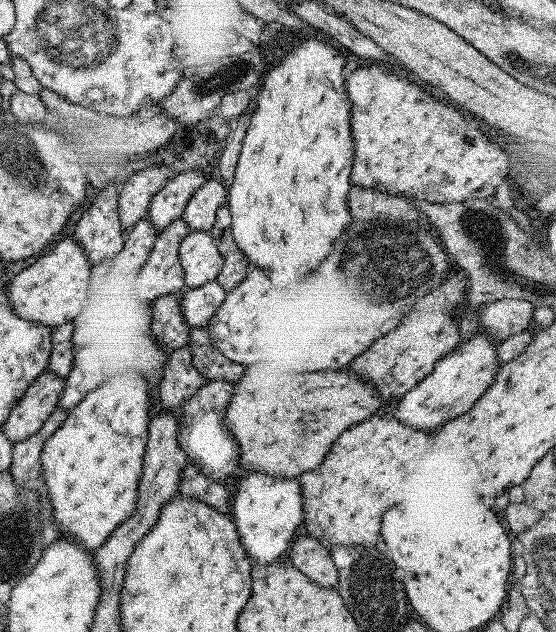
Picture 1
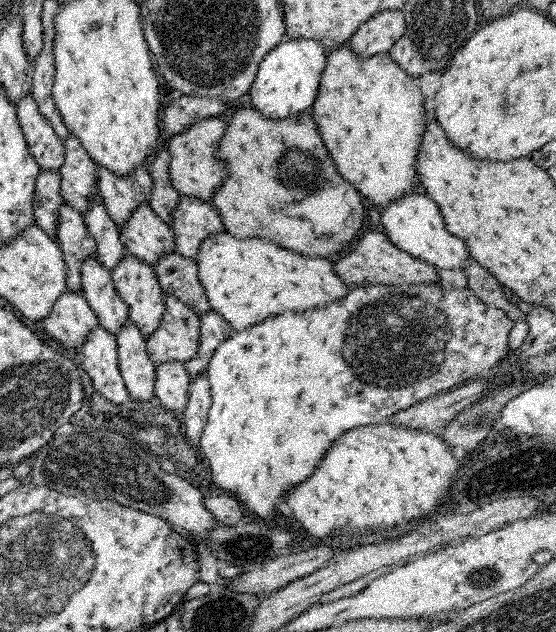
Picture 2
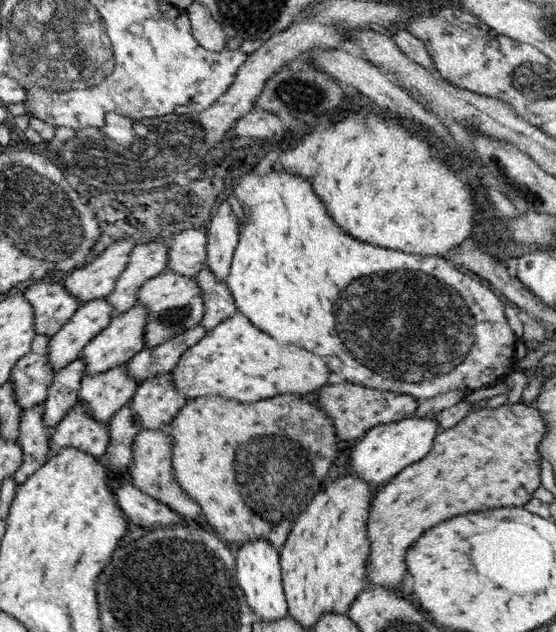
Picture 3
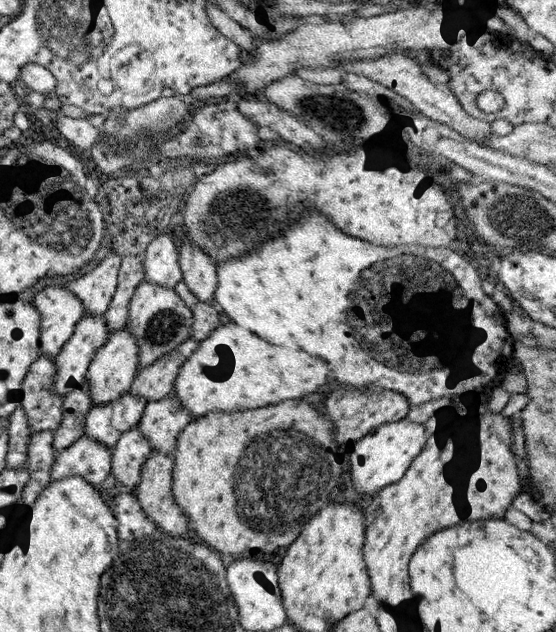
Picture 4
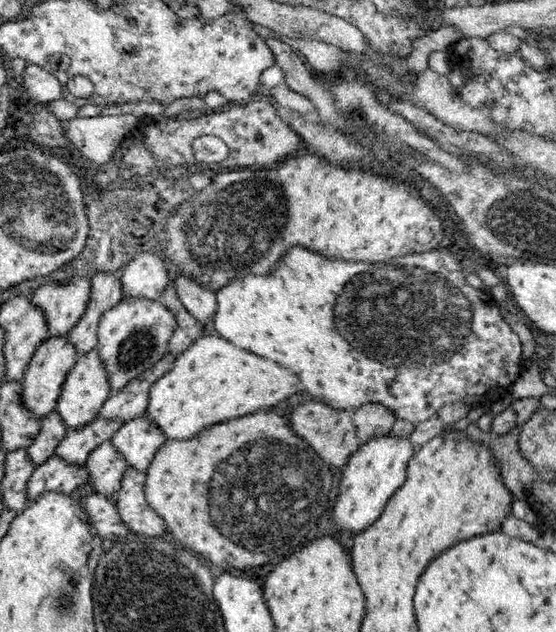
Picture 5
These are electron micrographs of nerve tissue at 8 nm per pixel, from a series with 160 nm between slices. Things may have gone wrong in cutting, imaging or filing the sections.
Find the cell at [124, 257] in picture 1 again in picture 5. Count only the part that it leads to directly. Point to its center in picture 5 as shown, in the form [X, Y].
[42, 382]

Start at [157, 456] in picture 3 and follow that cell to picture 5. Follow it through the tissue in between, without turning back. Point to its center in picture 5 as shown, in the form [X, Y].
[134, 511]

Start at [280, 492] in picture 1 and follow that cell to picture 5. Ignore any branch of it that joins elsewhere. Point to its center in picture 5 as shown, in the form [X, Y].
[249, 627]

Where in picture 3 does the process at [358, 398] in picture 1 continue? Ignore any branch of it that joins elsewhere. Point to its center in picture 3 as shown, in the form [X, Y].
[245, 471]

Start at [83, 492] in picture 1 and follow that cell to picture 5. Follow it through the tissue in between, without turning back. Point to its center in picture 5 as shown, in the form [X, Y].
[34, 611]

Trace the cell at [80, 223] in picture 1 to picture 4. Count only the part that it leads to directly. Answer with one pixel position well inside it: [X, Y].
[60, 310]

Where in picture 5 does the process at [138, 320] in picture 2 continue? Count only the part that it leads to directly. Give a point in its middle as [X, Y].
[86, 387]

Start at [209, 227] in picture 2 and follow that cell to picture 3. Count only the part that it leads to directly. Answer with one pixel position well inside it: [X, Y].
[156, 401]

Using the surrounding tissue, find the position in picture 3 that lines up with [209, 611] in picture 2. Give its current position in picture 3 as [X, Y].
[233, 25]

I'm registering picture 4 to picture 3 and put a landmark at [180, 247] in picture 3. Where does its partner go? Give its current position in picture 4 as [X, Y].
[161, 239]

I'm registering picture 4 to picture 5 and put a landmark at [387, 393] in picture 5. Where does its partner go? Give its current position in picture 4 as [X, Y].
[388, 394]

